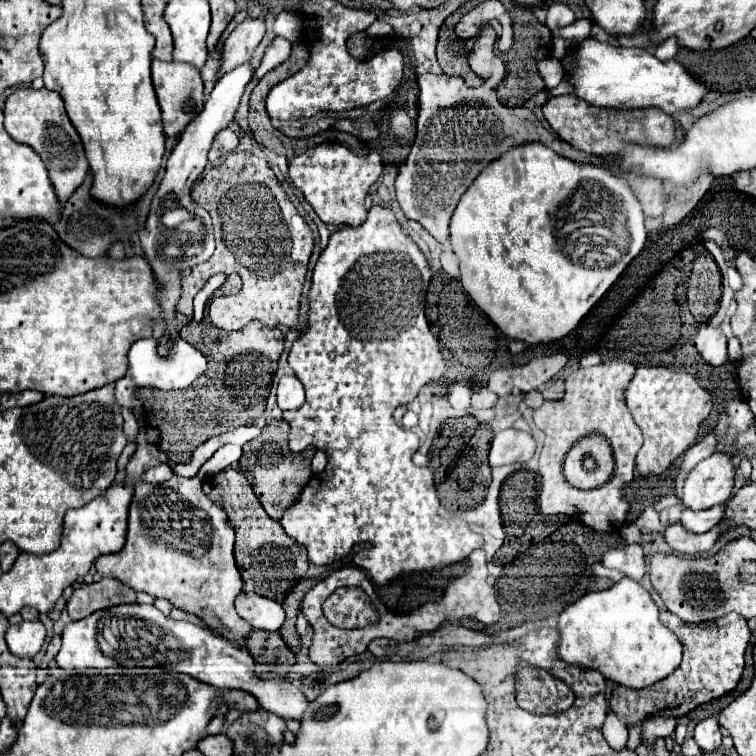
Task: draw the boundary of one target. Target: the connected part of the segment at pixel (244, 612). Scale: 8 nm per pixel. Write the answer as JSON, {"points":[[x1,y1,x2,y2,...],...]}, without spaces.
{"points":[[240,593,236,599,236,611,254,629,278,631,284,623,284,609,280,603,260,597,256,593]]}

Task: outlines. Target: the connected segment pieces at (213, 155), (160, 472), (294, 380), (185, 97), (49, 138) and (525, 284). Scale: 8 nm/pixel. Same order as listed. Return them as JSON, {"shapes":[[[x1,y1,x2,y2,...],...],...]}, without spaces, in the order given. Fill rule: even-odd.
{"shapes":[[[228,127,222,129,222,131,216,133,216,137,214,137,212,149,208,151,208,161,210,161,210,163,218,161,220,157,232,153,232,151,236,149,236,145,238,145,238,137,236,137,236,133,234,133,232,129,228,129]],[[156,465,156,467,150,467,148,471,144,471,144,477,140,477,142,481,148,481,148,483,162,483,162,481,168,481,172,477,172,471,168,465]],[[286,375,278,383,278,407,282,411,298,409,304,403,304,387,296,375]],[[154,59,152,61,152,83,158,95,158,105,162,109,162,123,164,123,164,133,168,137,176,137,180,135,186,125,190,121,194,121,198,117,198,113,204,109,204,101,202,101,202,79,196,67,188,65,188,63,164,63]],[[18,89,6,101,4,127,14,141,30,145,42,157,42,161,48,169,52,187,56,189,60,209,62,209,62,205,68,201,68,197,74,193,74,189,82,185,82,181,88,173,88,161,84,155,82,141,76,135,76,129,72,127,58,93,48,91,48,89,40,89,40,91]],[[540,143,518,145,508,151,502,159,492,161,470,185,470,189,460,199,452,221,450,221,450,239,454,253,460,257,460,273,462,287,472,297,472,301,492,319,492,323,510,339,524,341,528,345,554,343,566,337,582,317,602,299,602,295,612,287,612,283,620,277,626,265,644,249,646,229,644,215,640,203,632,195,628,181,622,175,614,175,610,169,596,165,578,165,570,159,556,155,550,147],[580,187,582,191,598,191,606,199,606,203,614,205,614,209,604,211,604,217,612,217,612,211,620,211,624,217,624,225,630,237,628,251,614,261,610,267,602,269,586,269,582,265,572,263,560,249,552,233,552,217,560,205,564,205]]]}

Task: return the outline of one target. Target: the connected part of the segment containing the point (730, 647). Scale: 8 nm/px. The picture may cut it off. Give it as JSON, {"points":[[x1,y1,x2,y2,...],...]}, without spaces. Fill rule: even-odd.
{"points":[[664,611,660,615,660,621,668,629,672,629,672,633,678,635,678,639,684,647,682,665,670,677,666,677,646,689,634,691,634,689,618,685,612,691,610,709,626,723,626,727,632,727,654,715,674,717,674,719,684,717,698,705,718,699,718,697,730,693,732,689,736,689,736,685,742,677,744,651,750,641,750,629,746,625,746,619,742,619,736,613,728,613,716,621,698,623,696,627,678,627,678,617]]}

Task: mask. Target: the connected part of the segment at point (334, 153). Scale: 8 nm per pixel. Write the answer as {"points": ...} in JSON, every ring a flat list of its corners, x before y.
{"points":[[322,143,290,161,290,179,304,193,306,201,324,223,360,227,368,217,364,205,366,193,384,168,377,155,375,158,372,156,358,157,340,143]]}

